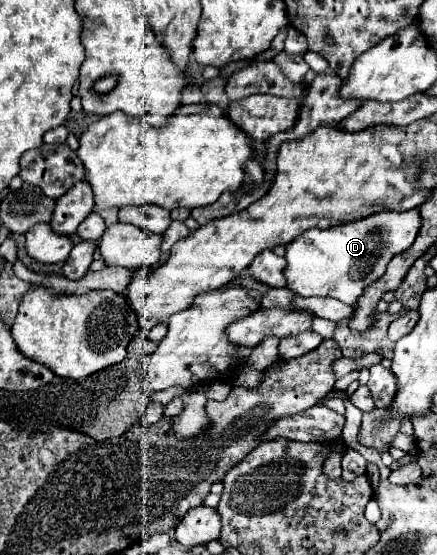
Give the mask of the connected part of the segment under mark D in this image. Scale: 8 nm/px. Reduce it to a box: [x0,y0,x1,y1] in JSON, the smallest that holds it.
[285,209,421,305]

